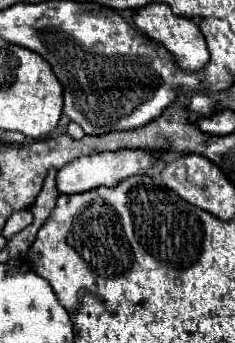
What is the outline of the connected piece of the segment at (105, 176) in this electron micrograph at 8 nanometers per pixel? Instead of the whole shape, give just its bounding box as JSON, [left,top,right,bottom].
[57,150,161,194]

